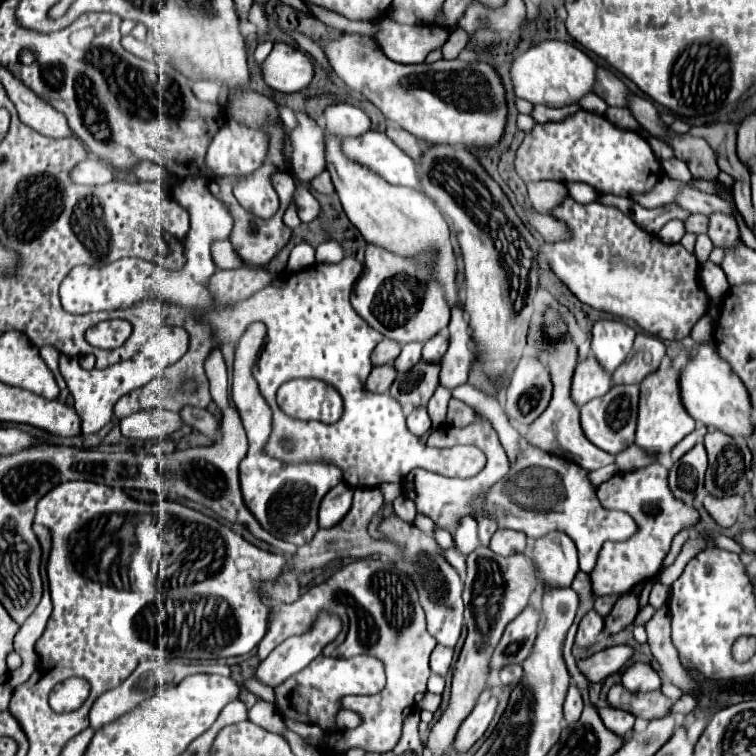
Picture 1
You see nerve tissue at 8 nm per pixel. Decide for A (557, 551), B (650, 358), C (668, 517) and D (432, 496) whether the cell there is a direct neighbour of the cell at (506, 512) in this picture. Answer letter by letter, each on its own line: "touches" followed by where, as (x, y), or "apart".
A: touches (568, 536)
B: apart
C: touches (613, 540)
D: touches (492, 486)

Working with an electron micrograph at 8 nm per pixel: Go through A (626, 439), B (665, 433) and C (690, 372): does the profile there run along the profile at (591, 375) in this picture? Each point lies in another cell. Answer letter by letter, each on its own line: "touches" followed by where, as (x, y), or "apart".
A: touches (597, 397)
B: apart
C: apart

